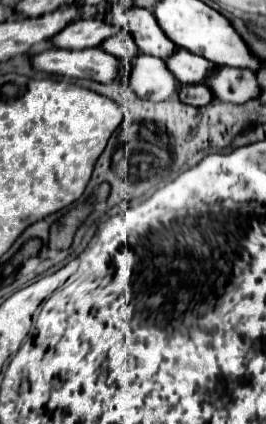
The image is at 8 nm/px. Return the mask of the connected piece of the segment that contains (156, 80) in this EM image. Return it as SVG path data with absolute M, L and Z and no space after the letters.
M139 52L135 60L131 60L131 76L129 86L135 90L139 98L151 102L163 102L179 92L179 82L171 76L171 70L161 58L147 56Z

